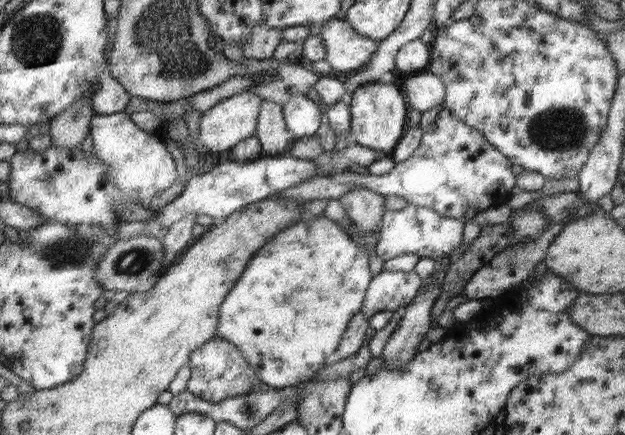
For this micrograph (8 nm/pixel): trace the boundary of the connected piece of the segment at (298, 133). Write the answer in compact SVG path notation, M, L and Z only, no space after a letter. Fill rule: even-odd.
M292 96L283 106L283 117L286 119L287 130L295 139L301 137L314 137L318 124L322 122L322 112L316 102L310 102L310 98L304 96ZM310 106L312 106L312 118L310 118Z

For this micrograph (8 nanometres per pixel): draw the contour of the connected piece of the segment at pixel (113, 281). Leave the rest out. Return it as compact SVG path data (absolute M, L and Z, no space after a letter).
M136 235L130 239L119 240L114 246L108 248L108 252L102 256L102 260L96 266L96 281L104 287L104 290L139 292L141 289L149 287L170 264L172 263L168 263L164 259L162 238Z

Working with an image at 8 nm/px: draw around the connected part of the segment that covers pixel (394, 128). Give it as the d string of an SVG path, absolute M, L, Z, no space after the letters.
M378 82L361 85L347 96L351 112L351 133L359 146L385 153L389 156L403 139L406 126L406 102L399 83L380 84Z

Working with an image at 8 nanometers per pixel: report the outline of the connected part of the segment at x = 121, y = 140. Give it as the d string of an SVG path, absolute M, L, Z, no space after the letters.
M124 111L116 114L94 114L89 129L89 136L92 138L92 142L94 142L92 152L108 165L108 171L110 171L112 179L116 181L116 185L118 185L126 195L130 195L134 203L145 206L153 200L156 195L174 185L174 180L176 180L178 174L176 174L173 156L170 156L170 152L166 150L164 142L162 142L158 136L154 136L156 132L150 134L150 132L138 128L137 124L134 123L131 118L128 118L126 113L127 112Z

